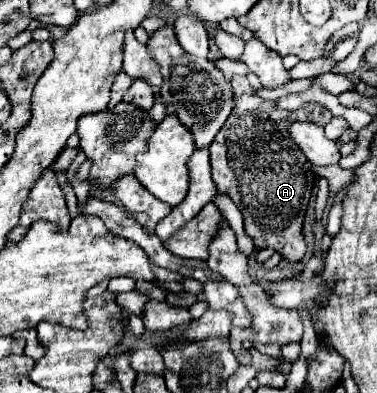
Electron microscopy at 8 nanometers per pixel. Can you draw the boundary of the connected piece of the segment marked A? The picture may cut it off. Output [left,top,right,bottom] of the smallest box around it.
[209,77,333,261]

